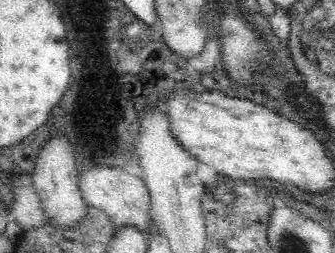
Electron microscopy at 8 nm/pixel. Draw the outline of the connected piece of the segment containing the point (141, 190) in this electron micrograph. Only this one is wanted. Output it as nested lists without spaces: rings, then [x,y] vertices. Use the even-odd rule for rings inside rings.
[[[118,163],[115,167],[95,164],[92,168],[78,173],[79,191],[86,204],[105,212],[116,228],[135,227],[148,237],[153,220],[150,217],[150,196],[146,184],[140,177],[124,171]]]

